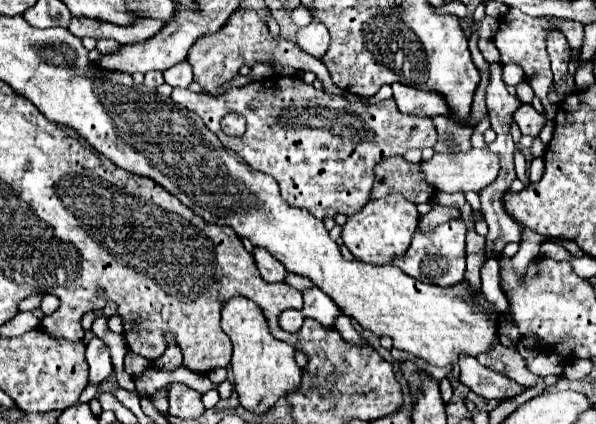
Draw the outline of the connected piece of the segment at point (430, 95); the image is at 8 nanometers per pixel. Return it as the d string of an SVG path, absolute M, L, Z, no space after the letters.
M399 82L391 84L391 88L393 88L393 96L397 100L397 108L405 114L411 112L411 114L429 116L429 118L435 116L435 114L451 116L449 106L439 92L425 92L425 90L405 86L405 84L399 84Z

